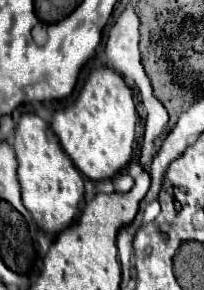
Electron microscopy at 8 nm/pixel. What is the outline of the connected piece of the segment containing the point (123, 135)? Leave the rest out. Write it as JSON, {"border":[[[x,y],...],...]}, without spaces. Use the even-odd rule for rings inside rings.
{"border":[[[102,65],[84,81],[84,87],[72,107],[58,109],[52,115],[52,131],[58,135],[62,149],[74,165],[92,181],[112,179],[130,159],[134,145],[136,105],[130,87],[122,75]]]}

